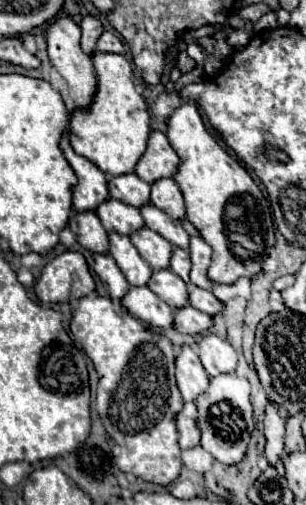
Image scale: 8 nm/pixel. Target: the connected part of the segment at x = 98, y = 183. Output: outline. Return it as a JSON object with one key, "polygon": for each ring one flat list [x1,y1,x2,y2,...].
{"polygon":[[63,132,61,136,61,150,65,160,69,162,69,166,73,168,75,176,77,176,77,186,73,190,73,206,75,210,95,210,97,204,101,204,101,200,105,200,105,196,109,196,107,192,107,176,87,158,79,156,73,152,73,148,69,146,67,140,67,132]]}

